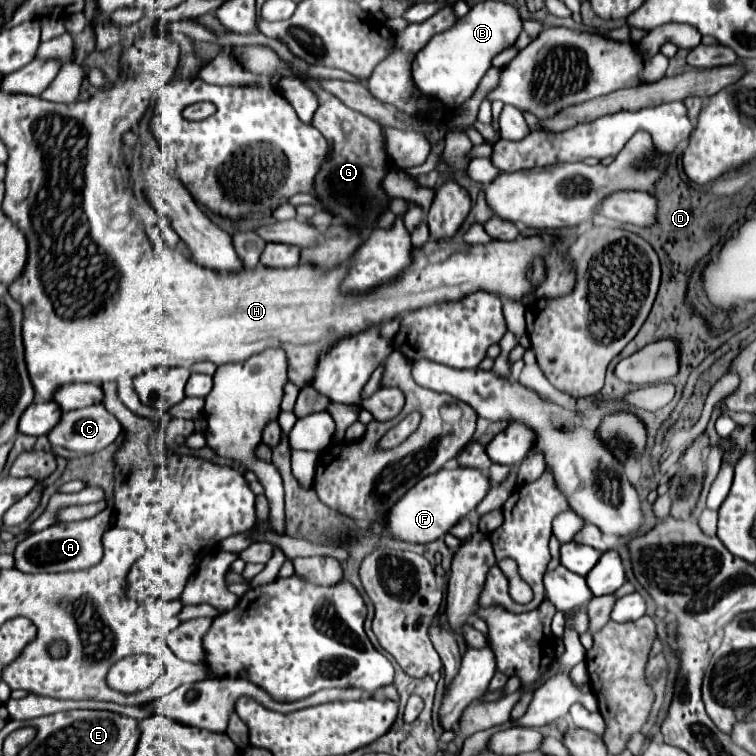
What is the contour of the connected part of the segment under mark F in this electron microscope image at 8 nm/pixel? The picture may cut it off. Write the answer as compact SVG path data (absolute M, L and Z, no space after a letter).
M455 468L455 470L439 470L409 488L403 494L403 500L387 512L387 524L381 524L381 532L391 538L409 542L409 544L427 544L437 538L443 538L451 526L455 526L463 516L477 508L477 504L489 492L491 482L485 472L475 468Z

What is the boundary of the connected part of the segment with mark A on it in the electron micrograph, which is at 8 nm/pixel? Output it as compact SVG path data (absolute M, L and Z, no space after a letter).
M106 508L97 516L71 524L53 524L41 532L35 532L21 540L13 552L15 568L27 574L39 572L65 572L65 570L85 570L97 564L103 556L101 534L113 524L113 510Z

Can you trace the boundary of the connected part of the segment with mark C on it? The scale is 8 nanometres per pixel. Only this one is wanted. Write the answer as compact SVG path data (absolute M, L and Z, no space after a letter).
M103 404L63 412L59 424L47 434L51 446L93 454L107 448L121 432L121 424Z

